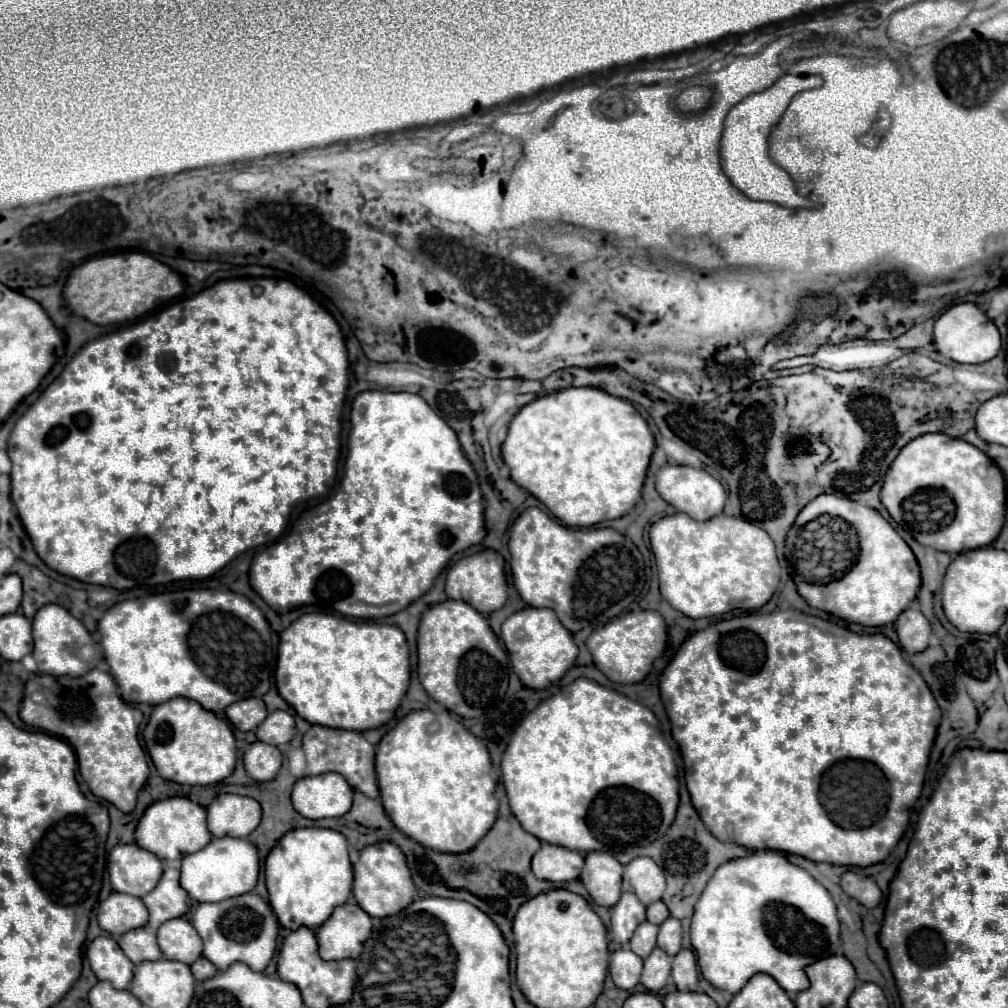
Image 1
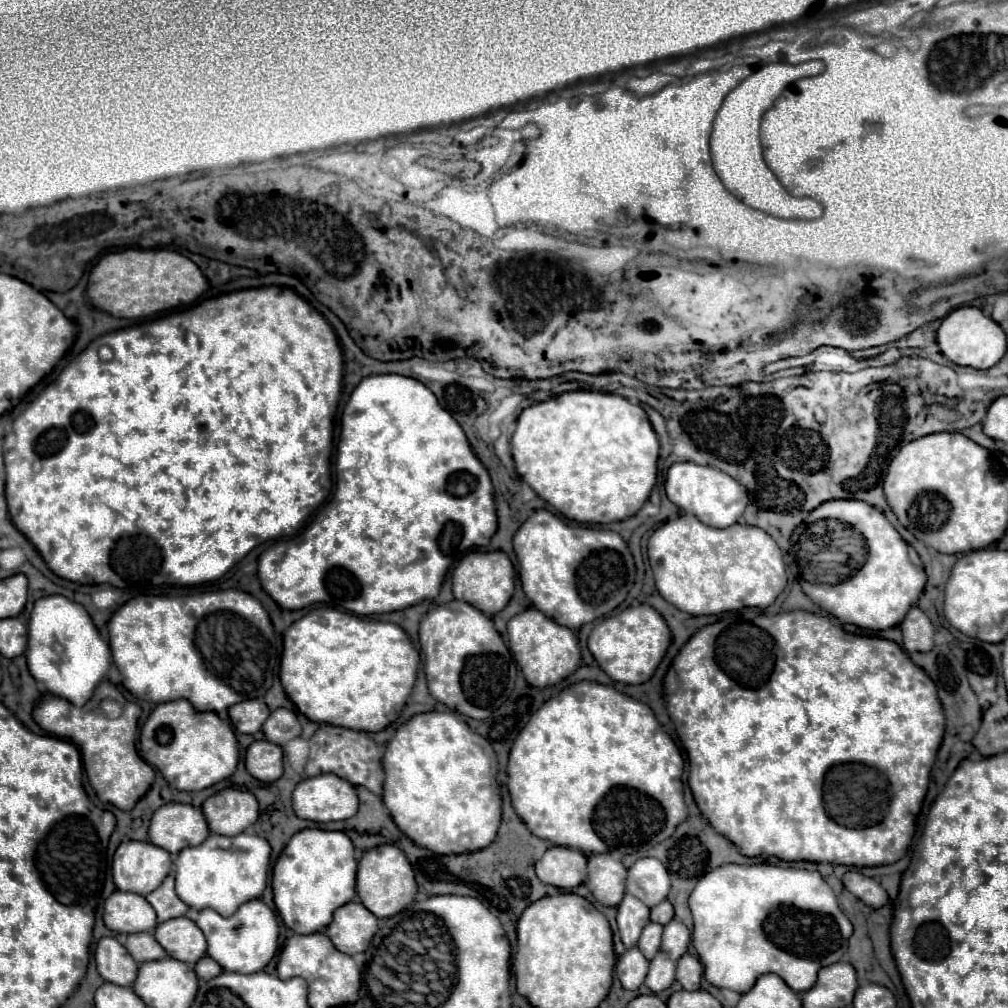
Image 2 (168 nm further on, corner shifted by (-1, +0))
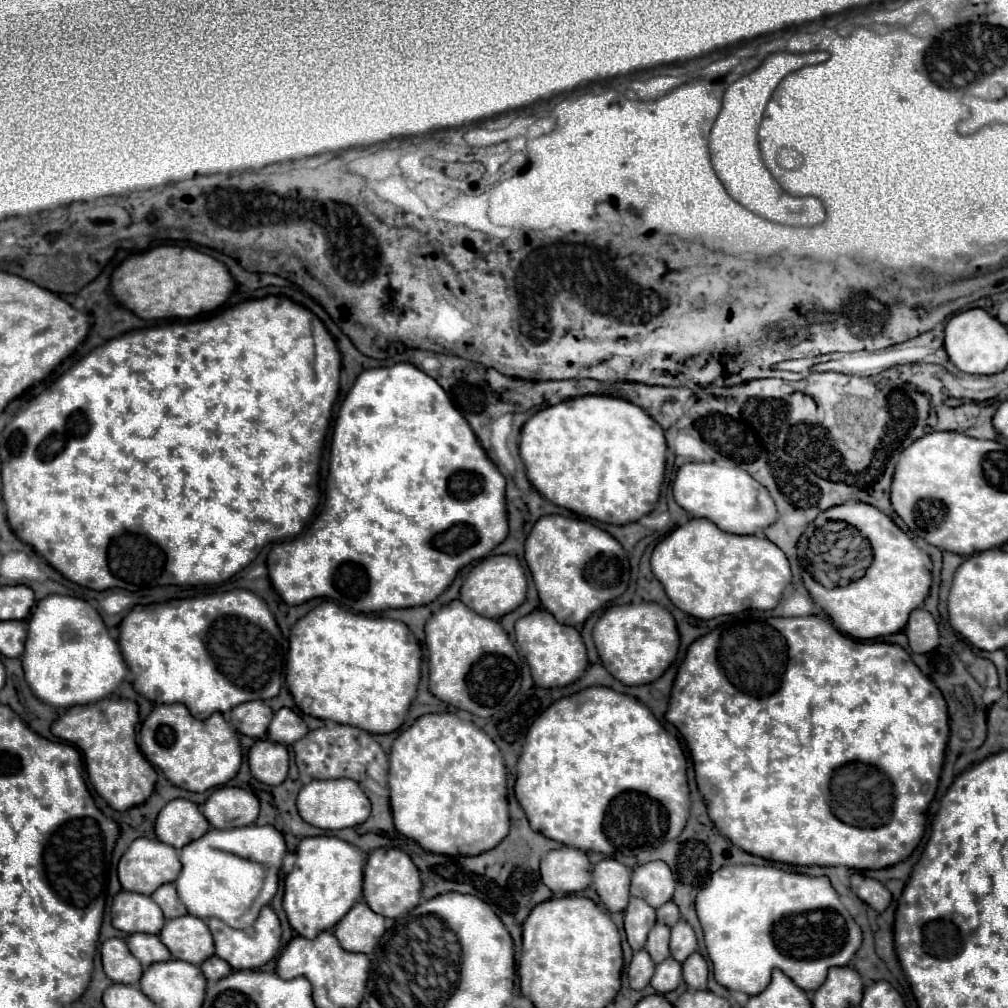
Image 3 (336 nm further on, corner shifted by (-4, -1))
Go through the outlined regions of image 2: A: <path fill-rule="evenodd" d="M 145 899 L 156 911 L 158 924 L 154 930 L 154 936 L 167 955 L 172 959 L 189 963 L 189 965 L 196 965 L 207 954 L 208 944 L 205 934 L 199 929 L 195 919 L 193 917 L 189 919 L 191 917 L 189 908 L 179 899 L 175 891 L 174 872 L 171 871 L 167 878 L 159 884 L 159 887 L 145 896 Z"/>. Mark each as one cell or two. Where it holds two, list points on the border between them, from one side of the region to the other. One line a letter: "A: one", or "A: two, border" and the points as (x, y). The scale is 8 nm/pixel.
A: two, border (188, 915), (169, 918), (158, 923)

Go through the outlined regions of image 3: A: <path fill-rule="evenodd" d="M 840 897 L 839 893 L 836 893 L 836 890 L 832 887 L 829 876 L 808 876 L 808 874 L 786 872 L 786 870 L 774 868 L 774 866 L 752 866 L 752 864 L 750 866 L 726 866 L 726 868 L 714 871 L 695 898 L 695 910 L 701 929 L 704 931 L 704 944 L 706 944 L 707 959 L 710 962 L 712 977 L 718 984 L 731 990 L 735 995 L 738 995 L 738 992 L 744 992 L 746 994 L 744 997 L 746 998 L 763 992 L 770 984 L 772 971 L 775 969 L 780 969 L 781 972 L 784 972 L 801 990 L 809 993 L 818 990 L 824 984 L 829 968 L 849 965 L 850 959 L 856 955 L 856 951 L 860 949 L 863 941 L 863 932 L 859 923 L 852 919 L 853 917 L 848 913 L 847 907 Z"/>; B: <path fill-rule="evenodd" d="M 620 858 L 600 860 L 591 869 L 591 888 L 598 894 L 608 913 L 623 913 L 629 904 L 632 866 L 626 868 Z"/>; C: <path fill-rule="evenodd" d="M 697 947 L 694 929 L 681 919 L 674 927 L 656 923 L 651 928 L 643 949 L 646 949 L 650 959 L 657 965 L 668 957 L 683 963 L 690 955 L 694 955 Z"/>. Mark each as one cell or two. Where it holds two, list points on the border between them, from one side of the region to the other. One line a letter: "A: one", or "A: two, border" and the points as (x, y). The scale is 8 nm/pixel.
A: one
B: one
C: two, border (671, 927), (668, 941), (671, 956)

